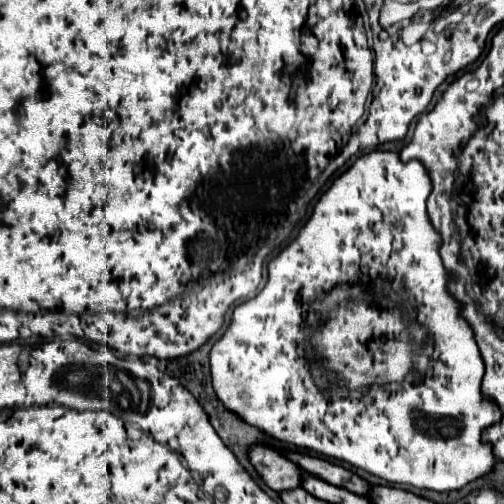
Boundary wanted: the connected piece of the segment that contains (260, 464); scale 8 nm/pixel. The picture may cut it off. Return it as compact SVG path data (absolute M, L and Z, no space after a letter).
M254 444L248 450L248 458L256 472L262 476L264 484L274 492L300 486L300 468L294 462L280 456L276 450Z

